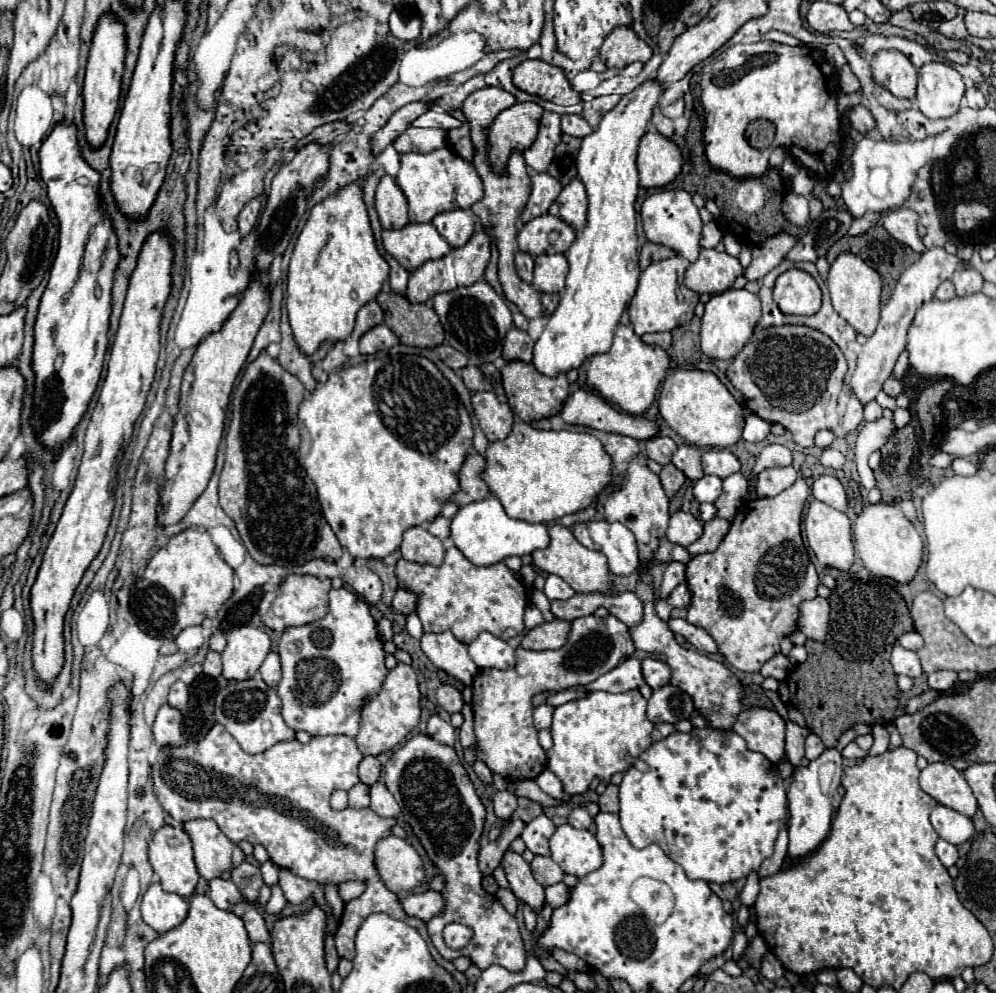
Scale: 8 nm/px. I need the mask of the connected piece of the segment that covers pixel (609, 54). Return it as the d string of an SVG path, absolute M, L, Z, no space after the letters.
M619 26L605 38L599 58L607 68L625 68L631 62L645 64L651 54L651 48L631 28Z

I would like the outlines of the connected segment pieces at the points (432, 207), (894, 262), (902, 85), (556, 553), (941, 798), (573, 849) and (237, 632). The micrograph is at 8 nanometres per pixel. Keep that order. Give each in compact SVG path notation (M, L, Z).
M441 148L429 154L401 154L401 170L395 182L409 202L411 222L431 222L441 212L457 208L467 210L483 198L483 182L475 172L473 164L463 160L449 148Z
M879 226L869 228L861 236L843 236L839 238L829 250L827 260L833 262L837 254L841 254L845 248L861 256L869 266L873 266L883 280L883 296L881 302L885 304L893 292L893 286L897 284L897 278L903 274L905 266L913 264L919 254L909 250L907 246L901 246L891 238L889 232L885 232Z
M897 50L879 52L873 58L873 78L897 98L915 100L917 70L905 54Z
M553 524L549 528L549 536L551 536L551 544L545 550L533 552L533 560L535 560L537 568L541 568L547 574L561 576L577 594L591 594L591 592L609 594L611 592L613 582L611 582L607 558L601 552L581 546L581 542L577 542L577 538L573 538L573 532L569 528L559 526L559 524Z
M945 762L927 764L925 770L921 770L919 786L925 794L929 794L939 804L953 808L965 816L973 816L977 810L977 800L963 778L959 770Z
M561 824L549 838L551 858L577 878L595 872L603 864L601 848L589 830L577 830L569 824Z
M255 623L235 626L227 634L223 650L223 676L227 680L249 680L257 674L271 650L271 638Z

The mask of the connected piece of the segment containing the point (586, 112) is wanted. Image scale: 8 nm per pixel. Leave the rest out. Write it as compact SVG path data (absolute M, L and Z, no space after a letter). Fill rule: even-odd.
M617 96L593 98L591 102L585 102L585 104L583 104L583 118L589 122L591 128L595 128L595 126L601 122L601 118L603 118L613 106L617 106L619 100L621 100L621 98L617 98Z

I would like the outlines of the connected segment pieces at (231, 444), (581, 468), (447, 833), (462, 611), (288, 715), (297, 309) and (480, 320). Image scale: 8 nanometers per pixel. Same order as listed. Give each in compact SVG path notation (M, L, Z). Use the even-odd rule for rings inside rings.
M263 350L243 372L243 378L233 394L233 414L227 430L225 466L219 480L219 502L225 514L235 522L237 532L255 562L269 566L299 566L315 558L331 558L337 562L343 554L339 540L323 518L315 484L307 480L299 458L299 428L297 410L305 398L305 386L293 378L275 358Z
M517 422L505 440L489 444L483 480L511 518L525 522L553 522L589 508L611 480L613 460L597 436L571 430L535 430Z
M415 734L385 764L385 784L399 802L403 818L411 824L415 836L427 850L427 856L445 876L443 896L447 906L439 916L427 922L429 936L439 954L445 960L469 956L481 970L497 964L509 972L521 972L525 968L527 954L515 916L509 914L501 902L487 894L481 886L483 876L479 872L477 852L485 822L485 806L475 794L475 788L455 750L439 744L427 734ZM449 922L465 924L475 932L465 948L453 950L443 942L443 926Z
M451 546L441 566L415 564L401 558L395 564L395 576L401 588L417 594L415 612L425 632L451 630L463 644L473 642L481 632L491 632L501 640L511 640L525 632L523 614L529 603L529 594L517 574L503 562L475 566L461 554L461 550Z
M345 588L329 592L329 614L325 618L305 626L287 628L279 640L283 678L277 686L277 694L283 702L281 714L285 724L295 732L305 730L311 736L325 736L325 734L357 736L361 728L361 708L373 694L381 690L381 684L387 676L387 668L383 664L385 660L383 642L377 636L379 636L377 624L369 614L367 602L357 598L357 594Z
M349 184L319 202L311 210L289 262L287 314L297 346L311 356L323 342L339 342L351 336L355 314L381 292L387 276L389 264L375 246L361 186Z
M485 280L437 294L433 298L433 308L445 328L445 342L449 346L461 350L461 354L467 358L483 358L485 362L495 362L501 358L501 346L513 324L513 318L505 300Z

